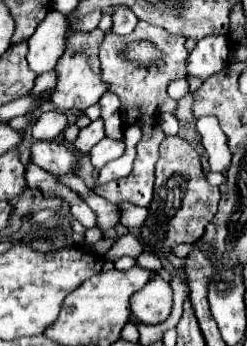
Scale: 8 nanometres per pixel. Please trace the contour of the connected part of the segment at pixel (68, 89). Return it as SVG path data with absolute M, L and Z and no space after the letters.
M92 29L88 33L84 31L72 31L66 39L66 49L62 57L58 59L54 71L58 75L58 83L54 93L50 95L50 103L58 111L86 111L90 105L98 103L98 99L106 93L106 87L102 87L102 79L98 79L98 43L102 43L102 31Z

